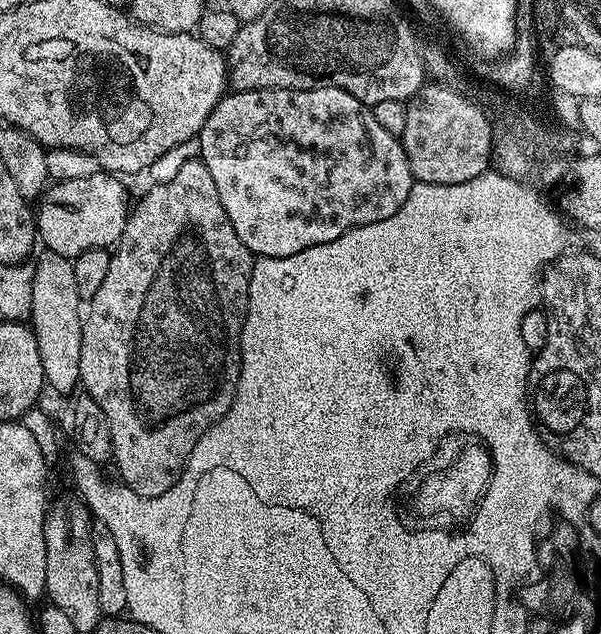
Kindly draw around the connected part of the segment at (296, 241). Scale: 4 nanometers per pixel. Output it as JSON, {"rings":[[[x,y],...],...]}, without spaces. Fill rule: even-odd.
{"rings":[[[320,87],[319,89],[249,89],[243,93],[230,91],[208,115],[204,127],[196,138],[200,160],[208,167],[212,180],[216,183],[216,191],[220,194],[220,203],[224,203],[224,211],[228,211],[228,219],[232,227],[236,227],[236,235],[240,235],[240,243],[248,247],[258,257],[287,257],[296,255],[308,247],[316,247],[320,243],[328,243],[332,239],[340,239],[340,235],[349,229],[355,229],[368,223],[376,223],[380,219],[388,219],[388,215],[396,215],[408,199],[408,191],[416,184],[408,155],[404,151],[401,140],[394,137],[378,122],[373,108],[363,105],[348,91],[340,91],[336,87]]]}

